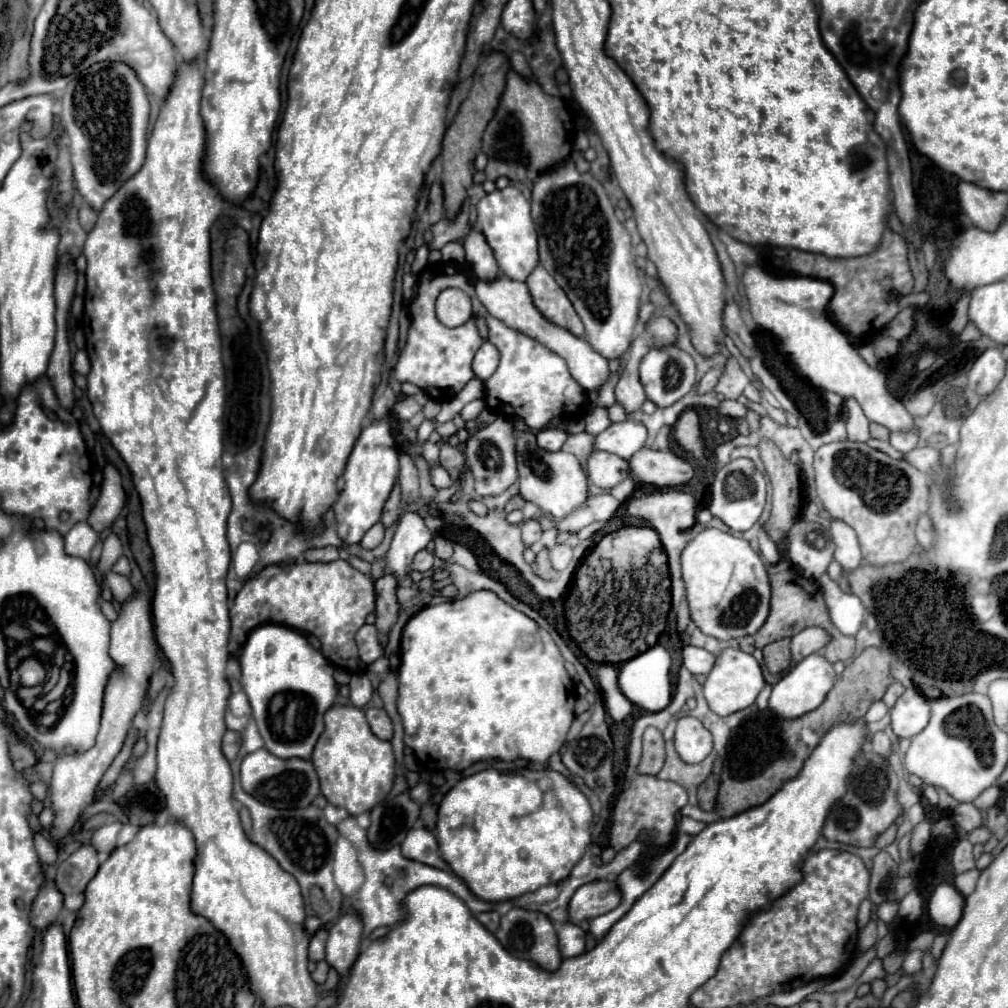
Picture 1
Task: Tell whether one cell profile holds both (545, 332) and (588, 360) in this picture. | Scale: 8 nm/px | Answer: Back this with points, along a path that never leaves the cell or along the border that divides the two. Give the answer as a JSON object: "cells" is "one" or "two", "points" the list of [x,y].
{"cells":"one","points":[[570,344]]}

